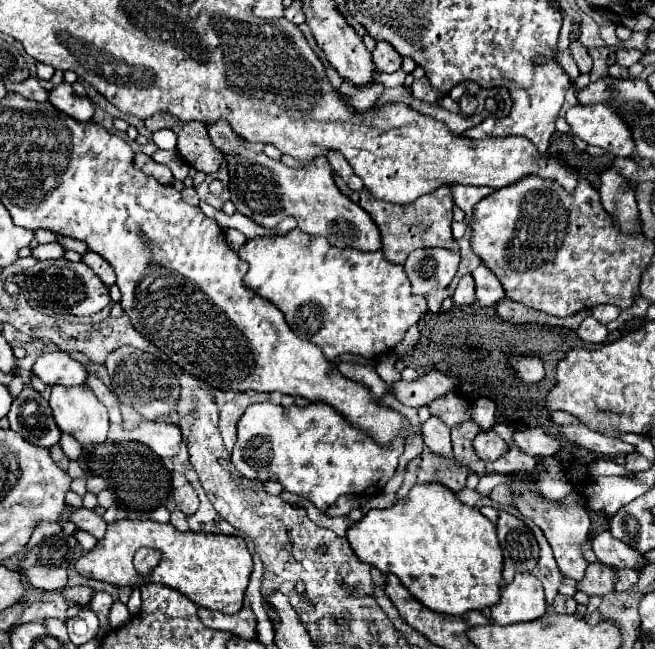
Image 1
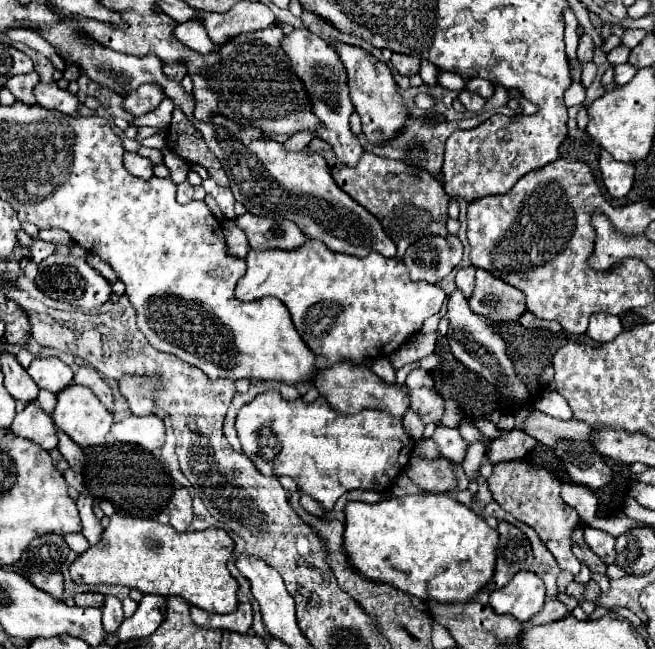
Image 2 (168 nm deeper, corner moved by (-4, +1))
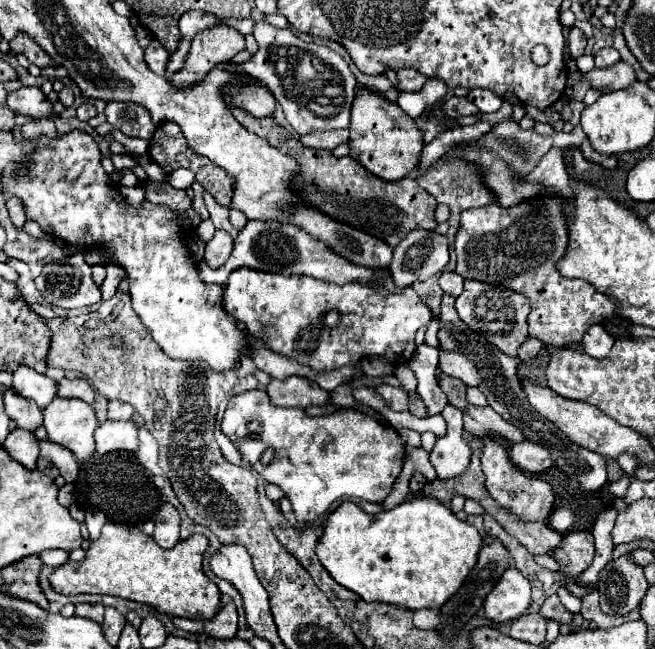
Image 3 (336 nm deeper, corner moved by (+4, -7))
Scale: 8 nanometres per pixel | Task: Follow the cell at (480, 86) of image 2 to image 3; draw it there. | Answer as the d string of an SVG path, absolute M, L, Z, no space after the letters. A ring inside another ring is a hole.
M471 90L469 92L469 96L467 96L481 112L497 112L499 108L501 108L501 104L503 104L503 100L501 100L501 96L497 96L495 92L491 92L491 90Z

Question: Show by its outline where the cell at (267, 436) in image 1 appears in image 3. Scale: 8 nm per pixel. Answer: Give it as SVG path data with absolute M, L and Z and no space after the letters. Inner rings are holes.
M259 388L229 400L221 420L221 432L251 462L261 478L285 492L301 524L319 520L341 496L381 504L399 478L405 460L405 446L399 432L359 410L343 408L311 418L303 408L275 408Z

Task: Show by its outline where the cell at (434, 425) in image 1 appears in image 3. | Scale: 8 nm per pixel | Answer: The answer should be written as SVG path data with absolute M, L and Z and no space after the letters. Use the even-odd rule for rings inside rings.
M448 404L441 412L441 416L447 420L449 432L447 436L437 438L437 444L431 452L431 462L437 470L437 476L449 480L461 476L467 470L471 448L463 438L464 422L461 410Z

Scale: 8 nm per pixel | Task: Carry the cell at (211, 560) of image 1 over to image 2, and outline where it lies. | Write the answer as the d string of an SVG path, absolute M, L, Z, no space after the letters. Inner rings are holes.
M113 514L101 540L95 546L89 546L89 550L71 564L69 572L79 584L121 584L139 588L143 594L179 594L189 604L207 612L229 614L239 606L239 582L227 568L233 550L235 542L223 528L179 534L169 524L159 524L153 518Z

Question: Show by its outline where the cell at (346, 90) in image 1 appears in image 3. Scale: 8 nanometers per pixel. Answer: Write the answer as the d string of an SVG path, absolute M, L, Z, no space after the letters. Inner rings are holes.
M335 130L335 132L313 132L313 134L303 134L299 140L307 148L325 148L333 150L337 144L347 142L349 130Z

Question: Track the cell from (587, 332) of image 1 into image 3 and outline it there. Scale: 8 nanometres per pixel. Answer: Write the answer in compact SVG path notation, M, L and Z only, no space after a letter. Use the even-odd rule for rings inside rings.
M599 324L591 326L583 336L583 350L597 360L605 358L609 354L611 346L613 346L613 338Z

